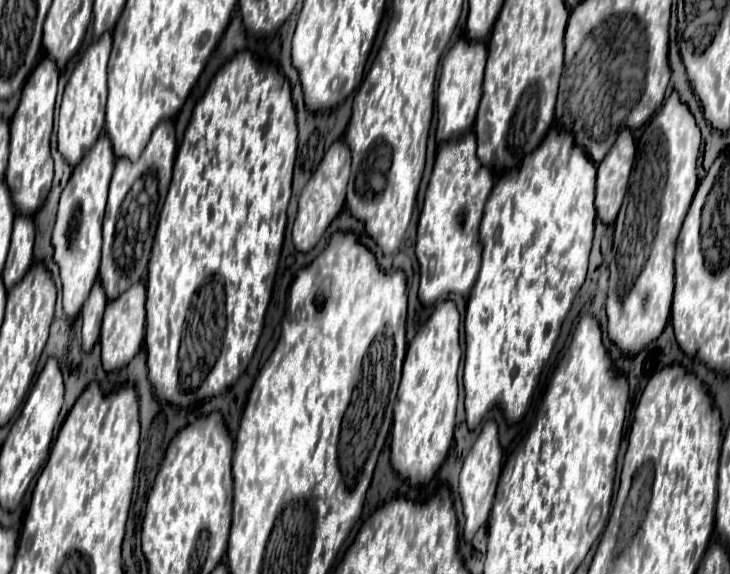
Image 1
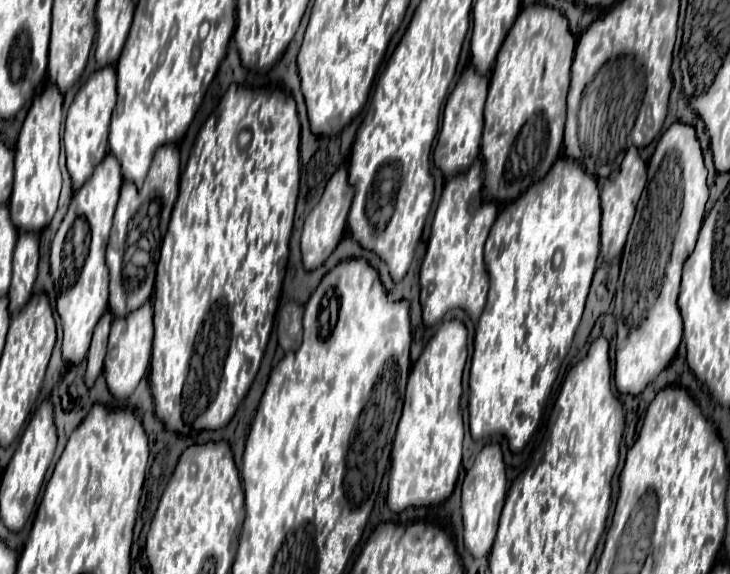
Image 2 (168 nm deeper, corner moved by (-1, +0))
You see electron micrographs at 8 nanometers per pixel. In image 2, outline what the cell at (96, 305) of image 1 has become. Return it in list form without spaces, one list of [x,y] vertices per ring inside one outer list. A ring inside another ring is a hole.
[[[107,311],[101,317],[99,325],[95,327],[91,349],[89,349],[89,357],[87,357],[87,373],[85,373],[87,387],[93,387],[95,381],[97,381],[97,377],[103,373],[103,359],[105,359],[105,351],[107,351],[107,337],[109,337],[111,321],[113,321],[113,317]]]

